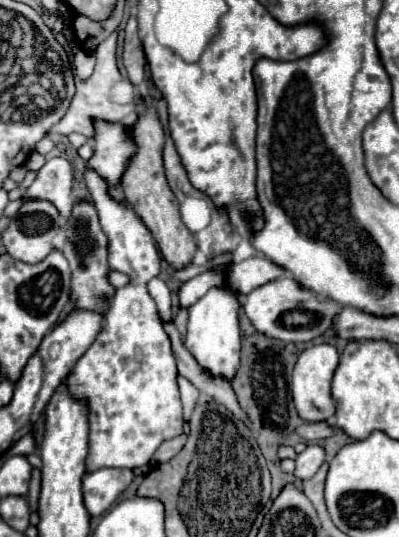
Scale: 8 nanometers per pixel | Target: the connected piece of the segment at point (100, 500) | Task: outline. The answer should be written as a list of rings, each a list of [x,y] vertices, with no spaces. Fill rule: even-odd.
[[[99,469],[83,475],[83,501],[87,511],[97,517],[107,513],[119,495],[133,481],[131,469]]]

